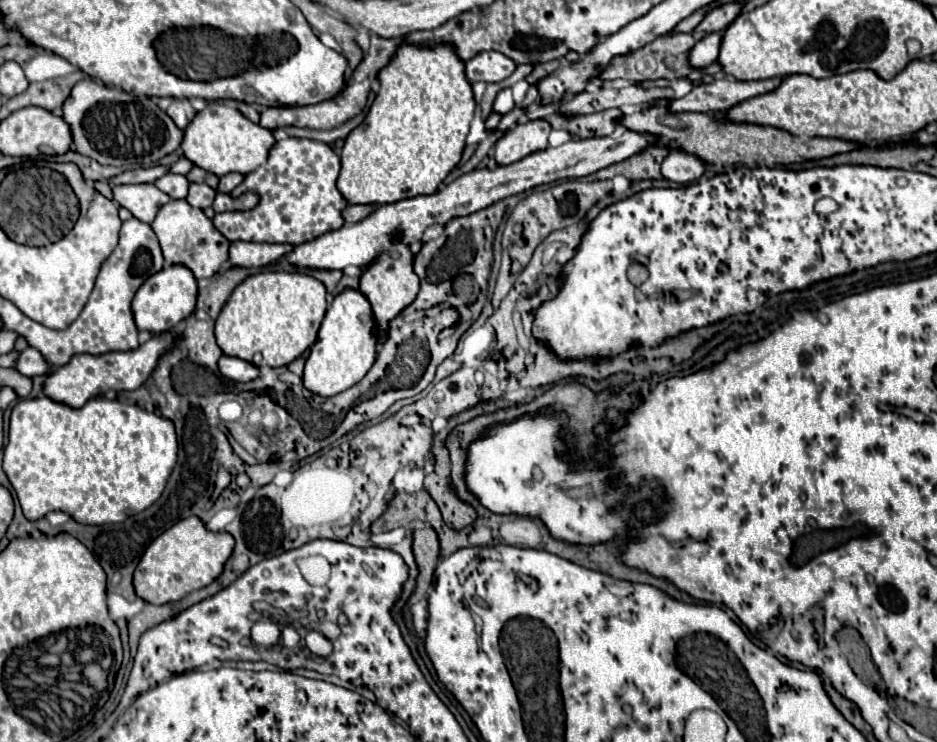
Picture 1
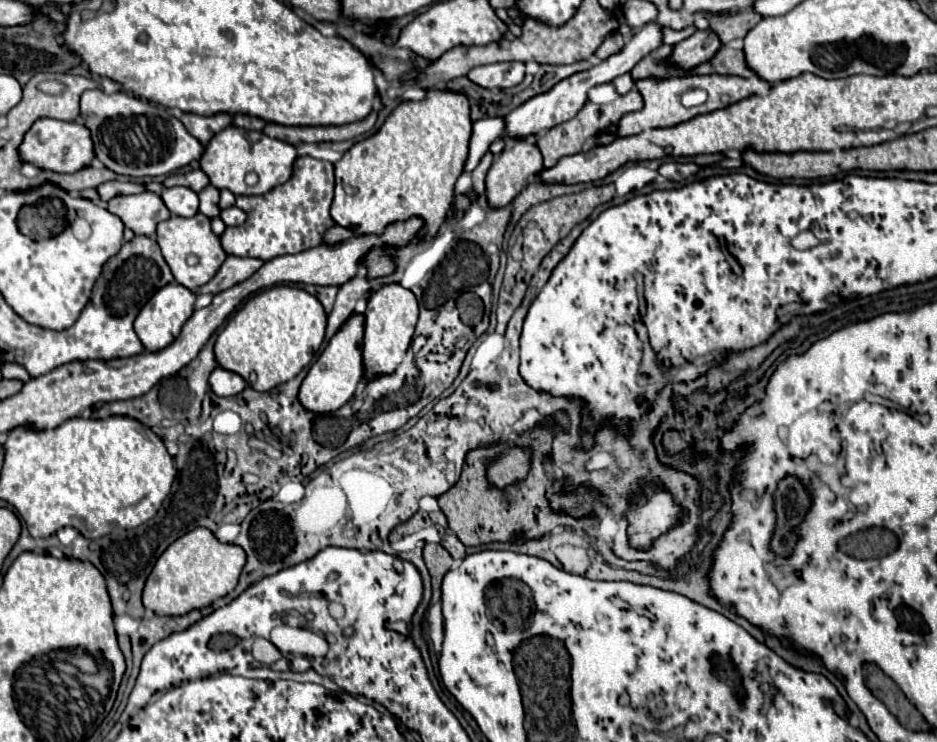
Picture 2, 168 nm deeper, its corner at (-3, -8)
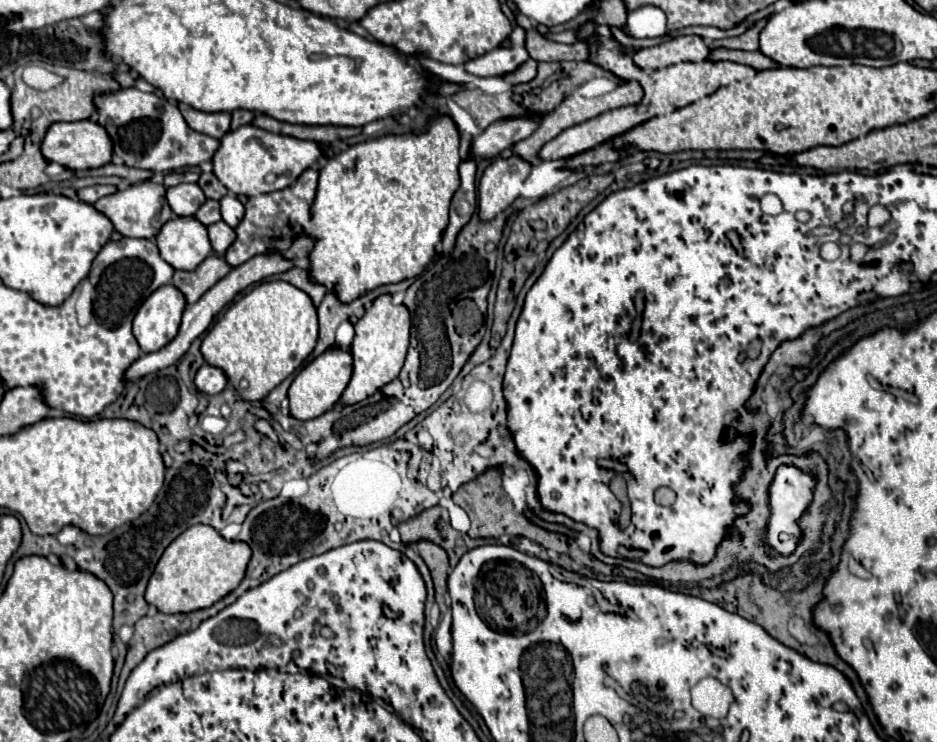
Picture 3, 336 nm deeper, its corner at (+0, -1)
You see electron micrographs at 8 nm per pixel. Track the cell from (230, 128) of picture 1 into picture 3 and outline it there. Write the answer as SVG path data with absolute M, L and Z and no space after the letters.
M254 124L230 130L220 138L220 146L212 156L216 178L236 196L268 194L288 188L296 178L312 166L320 156L320 146L312 140L298 140L284 134L270 134Z

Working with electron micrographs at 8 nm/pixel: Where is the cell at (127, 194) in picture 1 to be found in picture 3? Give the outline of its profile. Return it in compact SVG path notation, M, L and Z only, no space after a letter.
M140 182L134 184L126 190L118 190L110 196L100 198L98 202L94 202L96 210L100 210L102 214L106 214L114 228L124 234L124 236L134 236L134 238L154 238L158 234L158 230L162 228L162 224L172 216L172 210L166 202L166 188L160 184L152 184L152 182Z

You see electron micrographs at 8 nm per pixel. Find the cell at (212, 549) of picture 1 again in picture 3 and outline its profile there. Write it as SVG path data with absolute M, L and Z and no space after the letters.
M194 524L184 530L160 556L146 588L146 602L164 614L192 612L208 608L240 584L250 560L250 548L244 542L224 540L212 526Z

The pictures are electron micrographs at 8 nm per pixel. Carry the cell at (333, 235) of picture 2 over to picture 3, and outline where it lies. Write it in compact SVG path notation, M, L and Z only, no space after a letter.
M298 236L292 242L292 246L284 252L284 256L290 258L290 260L294 260L296 266L308 266L306 262L308 262L308 256L310 256L314 244L316 244L314 238L310 238L310 236Z

